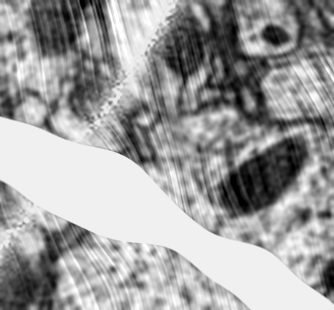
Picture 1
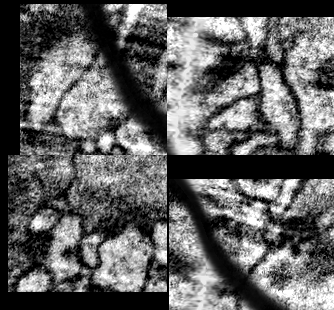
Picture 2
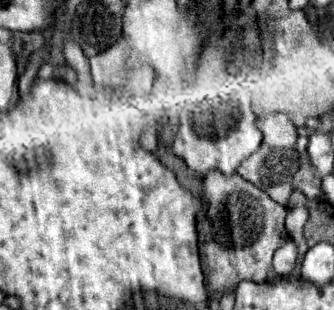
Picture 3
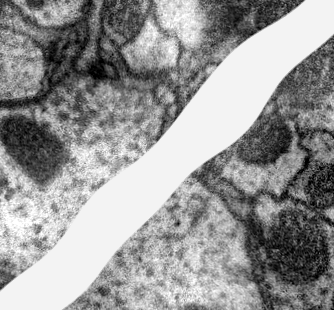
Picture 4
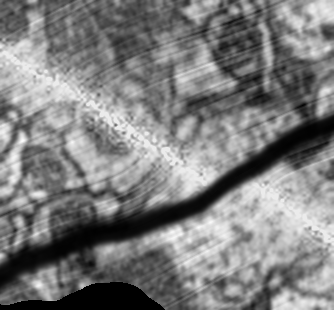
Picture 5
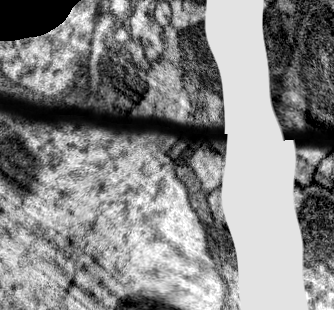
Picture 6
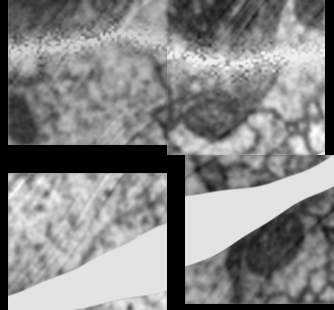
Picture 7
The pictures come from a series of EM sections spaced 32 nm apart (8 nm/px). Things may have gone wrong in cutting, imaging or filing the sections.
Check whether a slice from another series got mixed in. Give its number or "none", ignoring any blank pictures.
2

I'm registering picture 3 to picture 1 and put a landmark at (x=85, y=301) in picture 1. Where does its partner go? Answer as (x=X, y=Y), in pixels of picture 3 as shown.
(x=169, y=248)

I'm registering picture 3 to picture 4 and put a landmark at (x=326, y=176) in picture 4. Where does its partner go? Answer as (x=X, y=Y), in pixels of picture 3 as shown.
(x=278, y=161)

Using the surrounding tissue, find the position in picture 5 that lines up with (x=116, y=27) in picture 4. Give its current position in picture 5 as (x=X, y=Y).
(x=243, y=60)

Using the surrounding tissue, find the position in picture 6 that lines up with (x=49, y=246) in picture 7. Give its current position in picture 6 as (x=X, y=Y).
(x=48, y=263)

